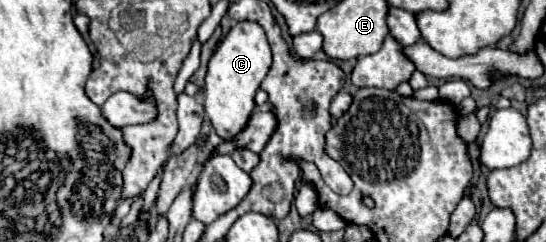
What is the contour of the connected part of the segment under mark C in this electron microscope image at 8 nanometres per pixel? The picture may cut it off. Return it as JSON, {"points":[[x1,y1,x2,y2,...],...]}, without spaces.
{"points":[[235,22,209,60,203,88,205,114,209,116,215,132,223,140,235,136,247,124,249,114,255,108,253,96,259,90,259,84,265,78,269,66,271,66,271,48,265,38,263,26,259,22]]}

